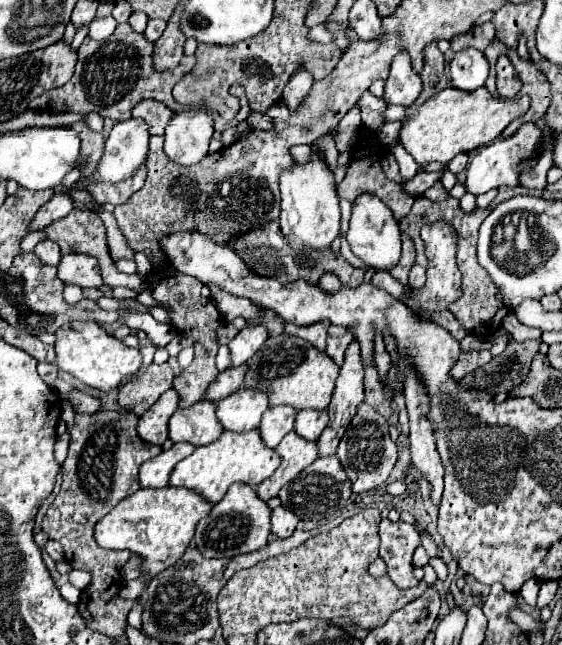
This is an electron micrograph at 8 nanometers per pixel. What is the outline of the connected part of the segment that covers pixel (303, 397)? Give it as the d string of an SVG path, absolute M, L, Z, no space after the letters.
M284 334L268 338L264 346L248 360L244 386L252 390L262 390L268 396L270 408L286 404L296 410L324 410L330 404L338 372L338 366L324 352L318 352L310 342Z

